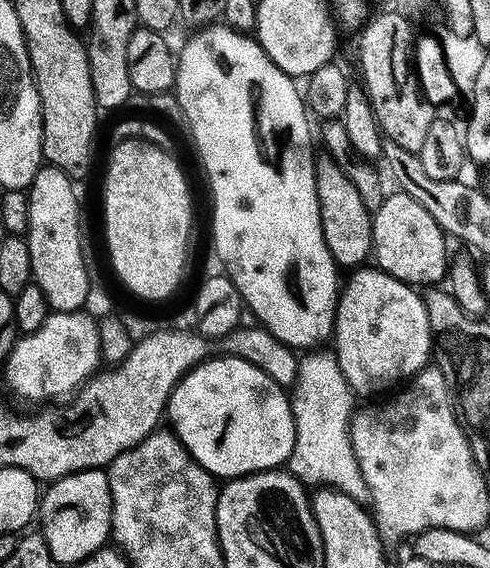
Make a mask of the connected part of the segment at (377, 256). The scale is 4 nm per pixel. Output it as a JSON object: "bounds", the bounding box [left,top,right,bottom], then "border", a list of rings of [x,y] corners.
{"bounds":[373,192,451,289],"border":[[[392,192],[374,212],[373,257],[376,266],[405,285],[429,289],[442,284],[448,278],[451,265],[447,243],[448,236],[437,221],[405,192]]]}

